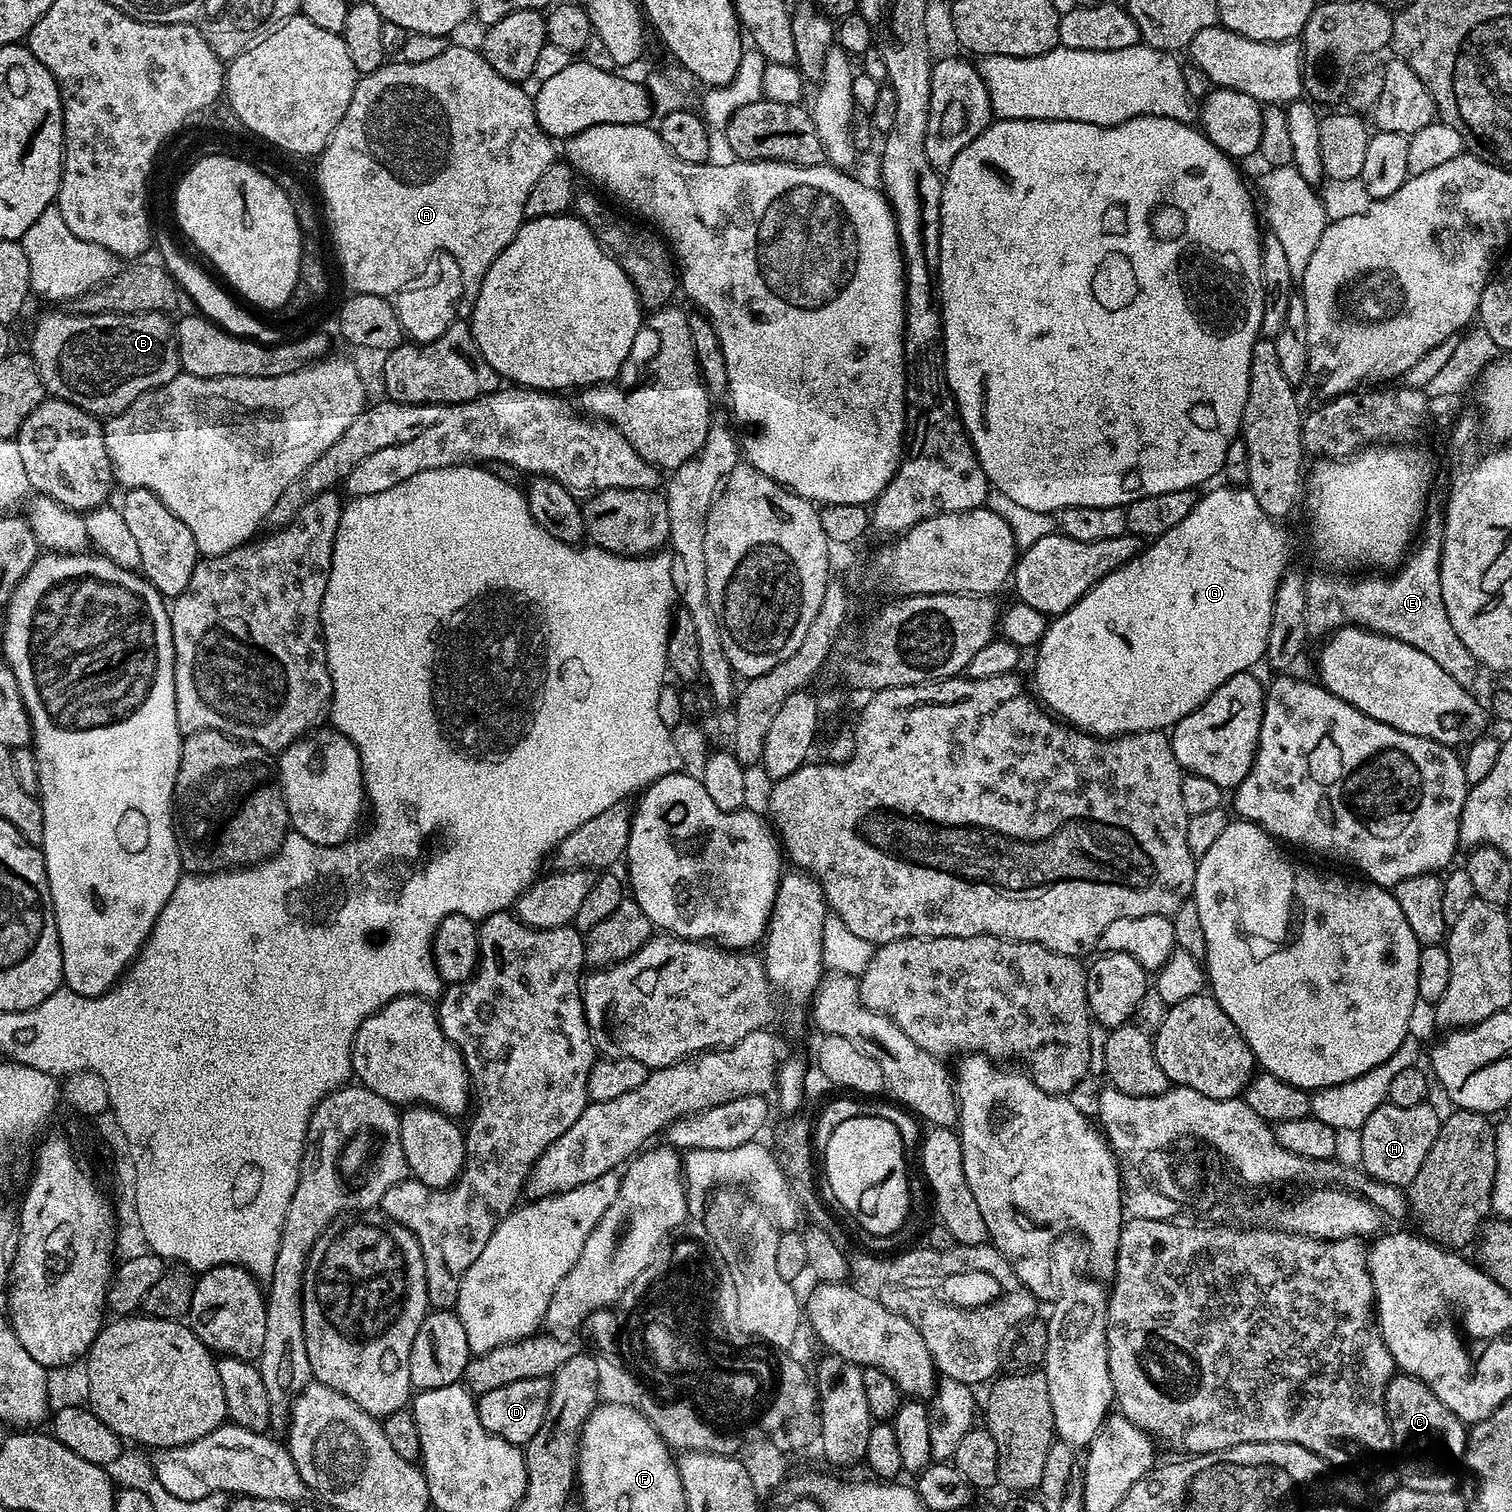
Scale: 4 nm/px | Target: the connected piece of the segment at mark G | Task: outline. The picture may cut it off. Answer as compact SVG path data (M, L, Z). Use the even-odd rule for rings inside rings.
M1216 488L1205 496L1203 493L1197 499L1194 510L1190 510L1190 514L1186 514L1186 518L1182 518L1182 522L1178 522L1174 530L1166 530L1166 534L1155 537L1149 543L1152 544L1149 548L1148 545L1141 547L1140 553L1134 559L1126 562L1118 570L1106 574L1106 578L1099 580L1069 612L1062 613L1049 623L1034 652L1036 655L1034 692L1057 717L1063 718L1073 728L1079 728L1089 736L1101 738L1125 736L1131 732L1158 732L1171 729L1179 720L1186 718L1186 714L1202 706L1202 702L1206 702L1206 698L1210 698L1210 694L1214 694L1214 690L1218 690L1222 682L1234 678L1234 674L1239 672L1255 669L1255 664L1264 660L1266 642L1270 634L1270 612L1274 610L1274 594L1278 590L1278 582L1290 568L1288 536L1280 529L1283 527L1277 521L1271 520L1254 499L1249 499L1245 508L1228 508L1229 489L1224 488Z

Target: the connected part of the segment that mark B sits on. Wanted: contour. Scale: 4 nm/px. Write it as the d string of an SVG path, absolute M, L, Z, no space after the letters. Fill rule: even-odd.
M67 311L48 312L32 328L32 341L26 345L49 397L65 400L97 418L111 418L126 411L139 396L161 388L181 375L173 321L162 312L133 316L81 316Z

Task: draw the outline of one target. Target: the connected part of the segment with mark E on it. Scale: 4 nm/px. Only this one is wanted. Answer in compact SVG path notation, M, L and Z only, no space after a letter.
M1429 515L1422 525L1422 535L1418 543L1404 557L1404 563L1391 574L1338 574L1335 571L1316 572L1309 575L1306 580L1306 626L1309 637L1327 637L1339 628L1369 628L1390 638L1398 638L1414 650L1422 650L1429 658L1434 658L1454 682L1458 682L1466 689L1473 687L1476 680L1478 665L1474 654L1462 646L1462 638L1454 634L1454 626L1450 626L1450 614L1446 614L1446 602L1442 602L1442 574L1440 563L1442 562L1442 542L1444 541L1444 526L1439 515Z

